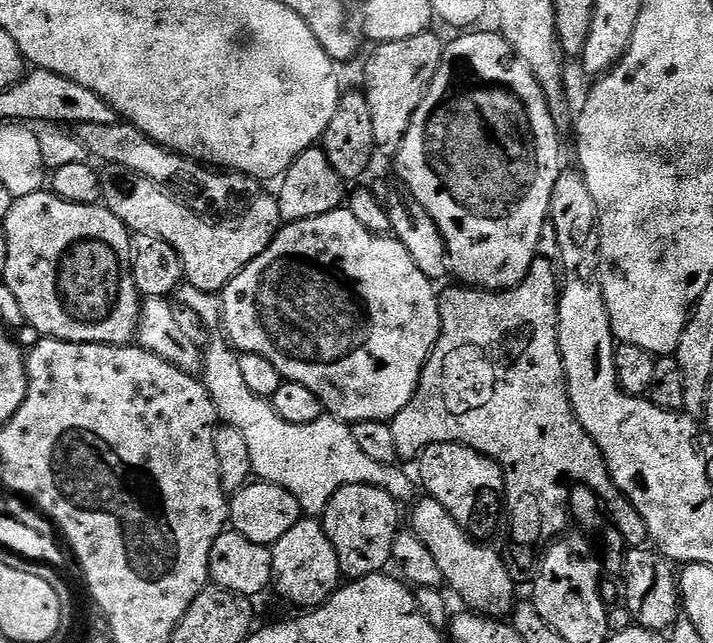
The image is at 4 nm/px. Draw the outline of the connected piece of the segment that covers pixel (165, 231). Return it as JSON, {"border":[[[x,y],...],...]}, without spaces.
{"border":[[[104,164],[99,169],[99,173],[100,194],[104,207],[109,208],[123,222],[129,233],[157,235],[158,238],[162,238],[163,242],[168,242],[177,251],[178,258],[184,264],[184,280],[203,292],[223,293],[228,283],[243,268],[250,266],[250,262],[254,262],[254,258],[258,258],[258,254],[262,254],[262,250],[266,250],[270,246],[270,242],[274,242],[274,238],[280,233],[282,227],[279,202],[277,197],[272,194],[270,196],[257,195],[243,215],[239,217],[240,224],[232,224],[236,222],[213,223],[209,217],[200,216],[182,202],[178,202],[169,192],[159,188],[150,178],[142,178],[142,174],[138,174],[134,170],[126,170],[126,166]]]}

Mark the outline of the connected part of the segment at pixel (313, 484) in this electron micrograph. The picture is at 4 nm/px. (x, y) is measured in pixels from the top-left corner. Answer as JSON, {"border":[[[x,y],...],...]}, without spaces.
{"border":[[[219,339],[206,344],[202,356],[202,383],[214,402],[219,423],[242,430],[242,438],[246,438],[246,446],[250,446],[252,475],[257,481],[282,486],[282,490],[294,494],[304,514],[322,514],[330,498],[334,498],[342,486],[378,486],[397,502],[417,499],[417,481],[413,477],[412,481],[396,464],[373,462],[357,445],[352,429],[345,421],[325,414],[313,424],[294,426],[294,422],[278,418],[271,403],[246,386],[236,349],[227,339]]]}

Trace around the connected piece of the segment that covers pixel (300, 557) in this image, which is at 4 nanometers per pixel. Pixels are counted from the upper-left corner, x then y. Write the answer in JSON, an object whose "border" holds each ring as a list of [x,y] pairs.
{"border":[[[301,518],[287,534],[278,538],[276,544],[271,545],[271,550],[274,592],[276,588],[282,599],[297,604],[300,610],[319,608],[341,587],[338,554],[334,554],[334,546],[319,519]]]}

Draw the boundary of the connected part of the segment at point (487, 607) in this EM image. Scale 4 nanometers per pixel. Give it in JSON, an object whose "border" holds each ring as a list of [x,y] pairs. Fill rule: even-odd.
{"border":[[[425,495],[411,505],[412,524],[410,531],[430,550],[434,562],[438,562],[438,570],[442,570],[442,578],[447,587],[452,587],[467,607],[482,616],[495,616],[504,618],[511,613],[517,599],[516,584],[504,565],[504,560],[492,548],[487,548],[487,543],[469,536],[458,522],[434,497]],[[413,507],[413,508],[412,508]]]}

